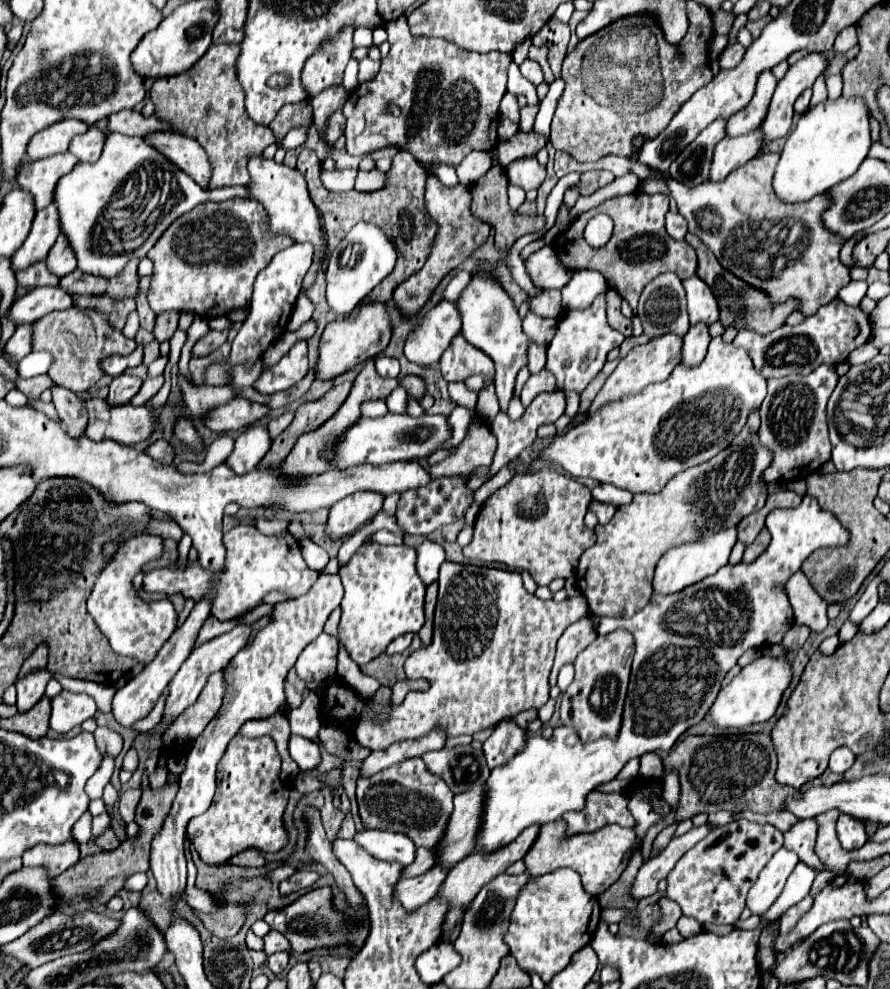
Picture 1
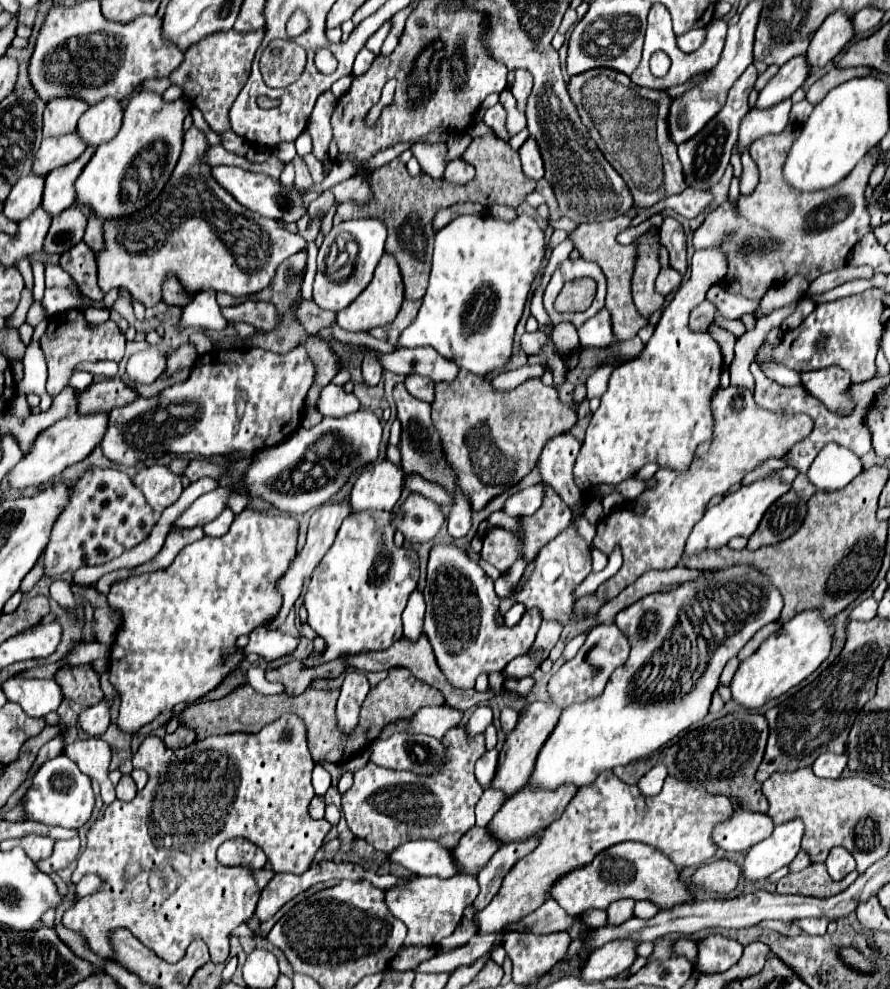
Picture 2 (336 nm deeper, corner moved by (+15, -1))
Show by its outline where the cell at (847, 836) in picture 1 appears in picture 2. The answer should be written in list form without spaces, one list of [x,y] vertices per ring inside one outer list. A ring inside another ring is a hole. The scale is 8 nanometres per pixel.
[[[833,847],[833,849],[829,851],[829,857],[827,857],[825,865],[827,865],[829,875],[831,875],[835,881],[839,881],[841,877],[845,877],[849,871],[855,869],[855,859],[853,859],[853,855],[849,855],[847,849],[843,849],[843,847]]]

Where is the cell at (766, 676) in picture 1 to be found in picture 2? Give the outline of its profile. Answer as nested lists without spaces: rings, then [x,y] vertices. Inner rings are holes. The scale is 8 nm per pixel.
[[[803,611],[783,625],[783,631],[771,635],[763,645],[747,657],[731,679],[733,701],[745,709],[761,709],[767,701],[783,695],[791,687],[809,677],[829,655],[833,639],[833,625],[821,617],[819,611]]]

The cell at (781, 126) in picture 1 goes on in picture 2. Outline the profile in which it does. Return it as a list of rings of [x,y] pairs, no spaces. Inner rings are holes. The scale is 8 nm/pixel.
[[[845,13],[829,15],[811,37],[811,45],[805,53],[807,65],[811,69],[825,67],[851,39],[853,39],[851,19]]]

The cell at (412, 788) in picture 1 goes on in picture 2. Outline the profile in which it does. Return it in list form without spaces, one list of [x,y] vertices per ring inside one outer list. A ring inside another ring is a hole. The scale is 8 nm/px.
[[[455,727],[443,739],[449,743],[449,753],[459,753],[459,757],[451,757],[445,771],[437,775],[423,777],[409,771],[391,771],[375,763],[355,771],[353,785],[341,799],[347,825],[355,837],[365,839],[383,853],[411,839],[435,839],[441,847],[449,849],[475,825],[473,807],[483,795],[483,787],[473,775],[473,765],[485,753],[483,735],[469,741],[463,727]]]

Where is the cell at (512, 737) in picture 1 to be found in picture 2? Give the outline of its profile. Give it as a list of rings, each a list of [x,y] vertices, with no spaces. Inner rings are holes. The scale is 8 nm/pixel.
[[[497,749],[485,751],[483,757],[479,757],[479,761],[475,763],[475,777],[485,789],[489,787],[493,775],[495,775],[495,767],[497,767]]]

